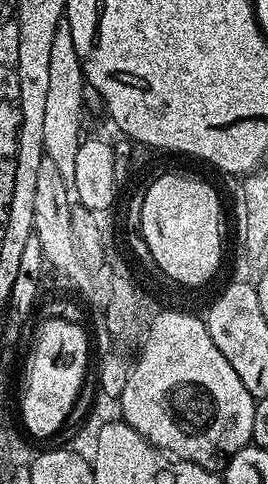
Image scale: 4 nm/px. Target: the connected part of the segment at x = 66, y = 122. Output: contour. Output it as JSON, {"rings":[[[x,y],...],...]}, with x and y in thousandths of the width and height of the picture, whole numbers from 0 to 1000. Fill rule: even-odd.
{"rings":[[[239,43],[213,52],[213,68],[198,68],[198,101],[183,107],[183,186],[168,190],[168,250],[153,258],[153,275],[164,322],[209,337],[213,351],[254,382],[276,374],[284,322],[302,293],[310,180],[317,188],[302,126],[287,118],[287,99],[272,95],[272,68]]]}

